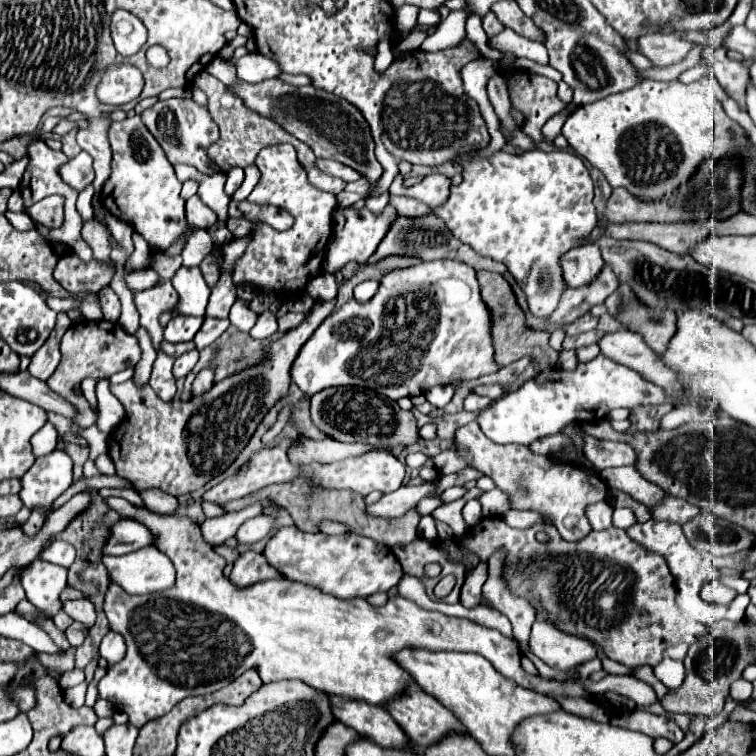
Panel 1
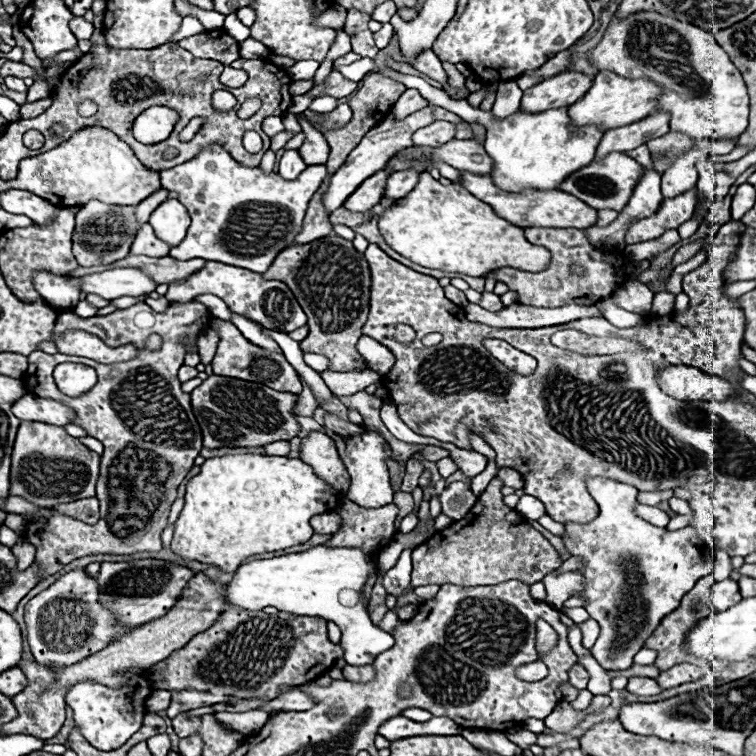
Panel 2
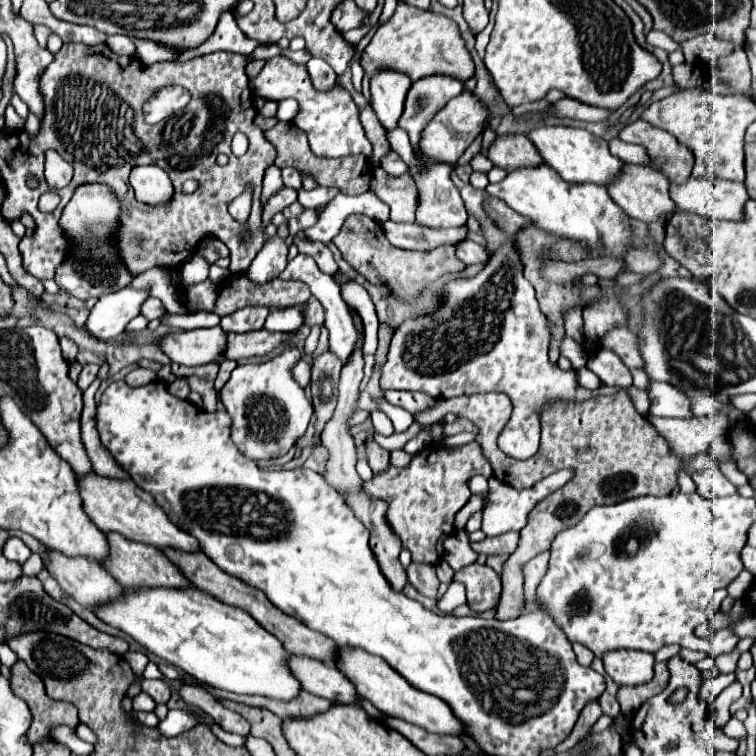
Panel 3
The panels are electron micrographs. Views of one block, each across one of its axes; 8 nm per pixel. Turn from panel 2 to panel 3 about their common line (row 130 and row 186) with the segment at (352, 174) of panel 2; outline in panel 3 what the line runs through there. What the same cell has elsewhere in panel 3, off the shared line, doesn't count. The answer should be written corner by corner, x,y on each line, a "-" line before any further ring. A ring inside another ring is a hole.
374,168
370,180
370,192
374,192
382,202
390,206
390,220
408,222
414,220
416,212
416,184
410,174
398,178
388,176
384,170

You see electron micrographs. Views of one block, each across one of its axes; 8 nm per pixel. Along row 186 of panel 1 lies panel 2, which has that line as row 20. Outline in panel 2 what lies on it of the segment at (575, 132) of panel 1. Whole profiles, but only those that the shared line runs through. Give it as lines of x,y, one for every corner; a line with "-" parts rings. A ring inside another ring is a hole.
638,12
622,22
614,20
600,44
592,50
592,62
598,70
612,70
626,78
650,78
664,84
664,94
658,100
656,112
664,110
670,114
670,130
688,134
690,138
720,140
738,138
748,126
748,94
740,72
718,46
714,36
692,24
684,24
656,12

